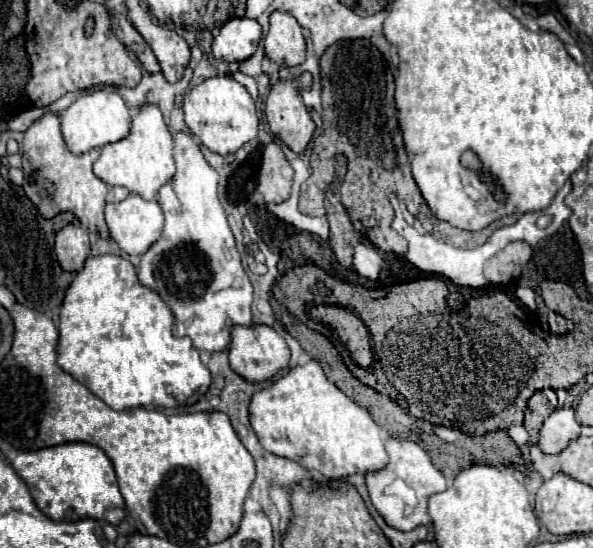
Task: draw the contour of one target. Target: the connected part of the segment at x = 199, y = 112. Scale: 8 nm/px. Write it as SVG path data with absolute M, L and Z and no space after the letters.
M216 75L204 79L190 93L186 93L182 109L190 133L194 133L194 137L198 137L202 145L208 147L212 153L218 155L236 153L244 143L256 139L258 135L258 115L254 101L248 95L246 87L236 83L230 75Z

